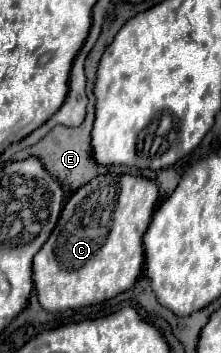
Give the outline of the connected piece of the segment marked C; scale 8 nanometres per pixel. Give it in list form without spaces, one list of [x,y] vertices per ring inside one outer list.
[[[99,175],[95,177],[93,181],[89,181],[87,185],[83,185],[81,189],[77,189],[69,201],[65,203],[61,215],[59,215],[59,221],[53,229],[53,233],[49,235],[49,239],[45,241],[45,245],[41,247],[41,251],[33,257],[33,283],[35,283],[35,291],[37,291],[37,297],[39,297],[39,303],[43,305],[43,309],[55,313],[55,311],[65,311],[65,309],[79,309],[79,307],[85,307],[85,305],[93,305],[93,303],[101,303],[101,301],[107,301],[127,289],[131,289],[137,281],[137,277],[141,275],[141,269],[143,269],[143,233],[147,231],[149,227],[149,221],[151,221],[151,215],[155,211],[155,205],[157,205],[157,195],[159,195],[159,185],[151,179],[145,179],[145,177],[133,177],[133,175]]]

